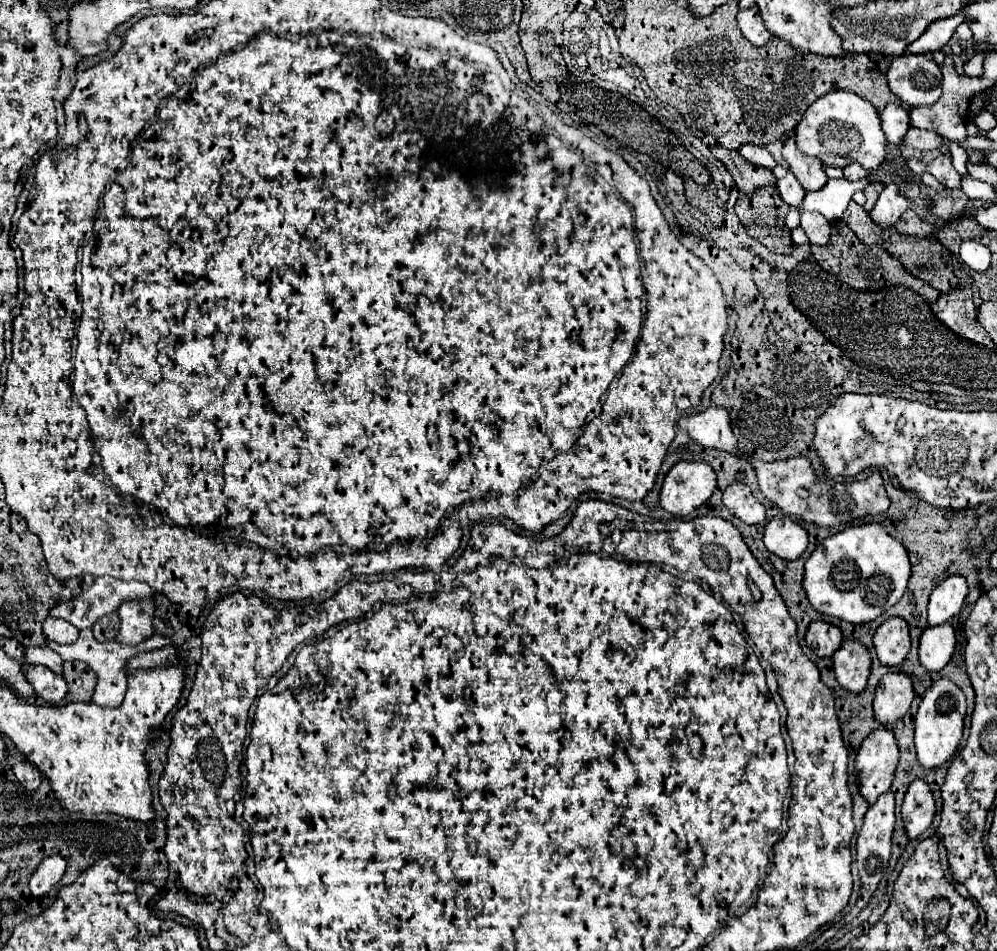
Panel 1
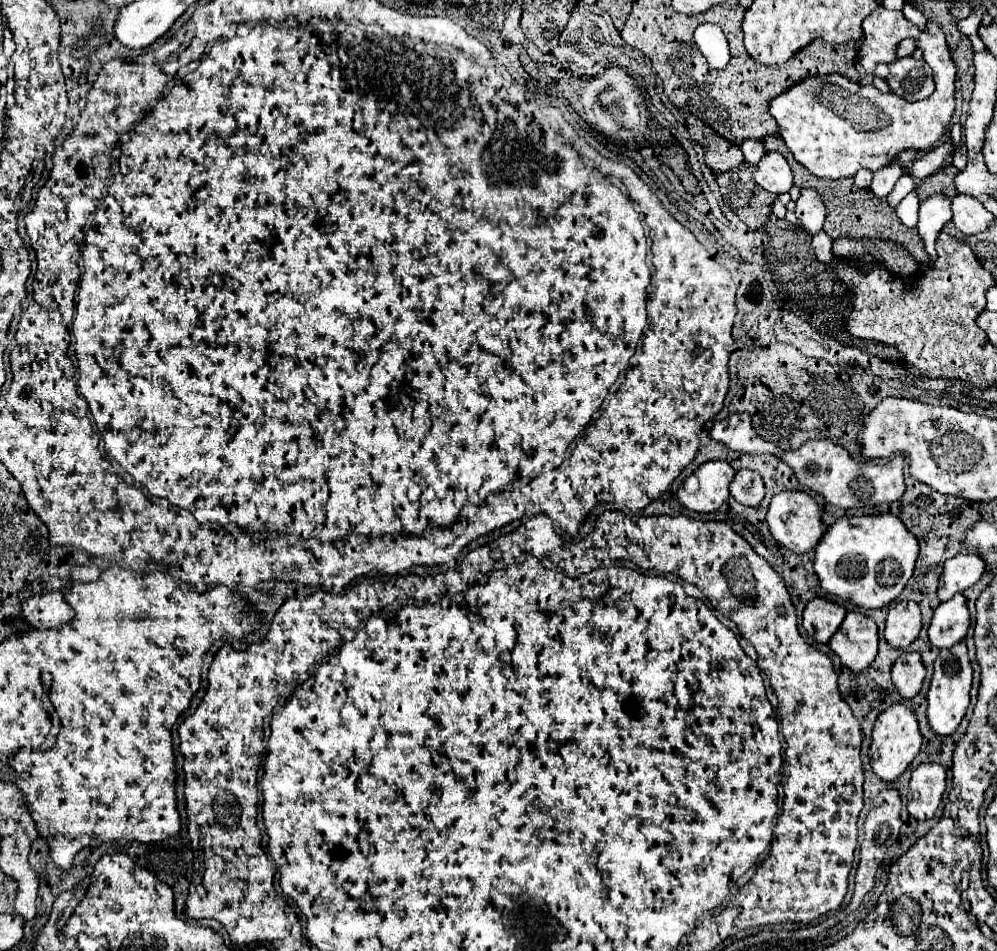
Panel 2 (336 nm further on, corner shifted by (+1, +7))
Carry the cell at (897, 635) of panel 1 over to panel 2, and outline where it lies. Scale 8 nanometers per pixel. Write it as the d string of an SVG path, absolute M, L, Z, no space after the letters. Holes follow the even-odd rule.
M898 601L890 607L886 617L884 637L892 647L904 649L912 641L916 641L922 629L920 607L914 601Z

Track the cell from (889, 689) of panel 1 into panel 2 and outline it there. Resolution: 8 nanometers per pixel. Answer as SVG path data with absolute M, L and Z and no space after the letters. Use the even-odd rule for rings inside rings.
M902 653L892 665L892 681L904 699L912 699L922 689L926 669L918 653Z

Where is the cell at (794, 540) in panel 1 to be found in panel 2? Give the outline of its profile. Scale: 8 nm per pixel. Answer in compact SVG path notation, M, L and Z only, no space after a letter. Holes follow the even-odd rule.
M782 491L776 493L770 501L770 509L766 515L768 527L772 537L784 545L786 549L794 551L794 553L808 553L812 551L820 537L822 537L822 517L820 517L820 507L818 503L806 493L806 491Z

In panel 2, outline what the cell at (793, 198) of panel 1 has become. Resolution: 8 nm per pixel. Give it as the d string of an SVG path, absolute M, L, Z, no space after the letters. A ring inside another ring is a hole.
M768 151L764 155L764 159L760 159L752 177L762 189L766 189L774 195L786 193L794 185L794 177L792 177L792 169L790 169L788 161L776 151Z

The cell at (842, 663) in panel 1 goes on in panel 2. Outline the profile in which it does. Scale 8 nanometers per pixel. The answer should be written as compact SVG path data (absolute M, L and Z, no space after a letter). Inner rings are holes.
M850 611L828 645L842 659L842 665L852 671L864 671L878 653L878 627L874 619Z

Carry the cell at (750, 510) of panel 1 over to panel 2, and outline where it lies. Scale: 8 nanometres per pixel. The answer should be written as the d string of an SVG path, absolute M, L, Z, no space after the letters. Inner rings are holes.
M746 469L738 471L734 481L730 483L730 495L742 505L748 505L748 507L760 505L760 501L766 495L762 477L756 471L746 471Z

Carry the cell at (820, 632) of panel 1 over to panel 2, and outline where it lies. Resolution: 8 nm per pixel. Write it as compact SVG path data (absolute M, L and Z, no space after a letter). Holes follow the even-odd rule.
M816 597L806 603L804 629L814 629L814 639L818 643L828 643L828 639L838 631L844 617L846 609L842 605Z

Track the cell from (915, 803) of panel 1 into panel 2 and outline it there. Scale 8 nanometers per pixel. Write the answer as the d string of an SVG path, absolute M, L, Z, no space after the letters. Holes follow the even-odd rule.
M922 763L912 771L908 811L918 821L934 817L946 789L946 769L938 763Z

